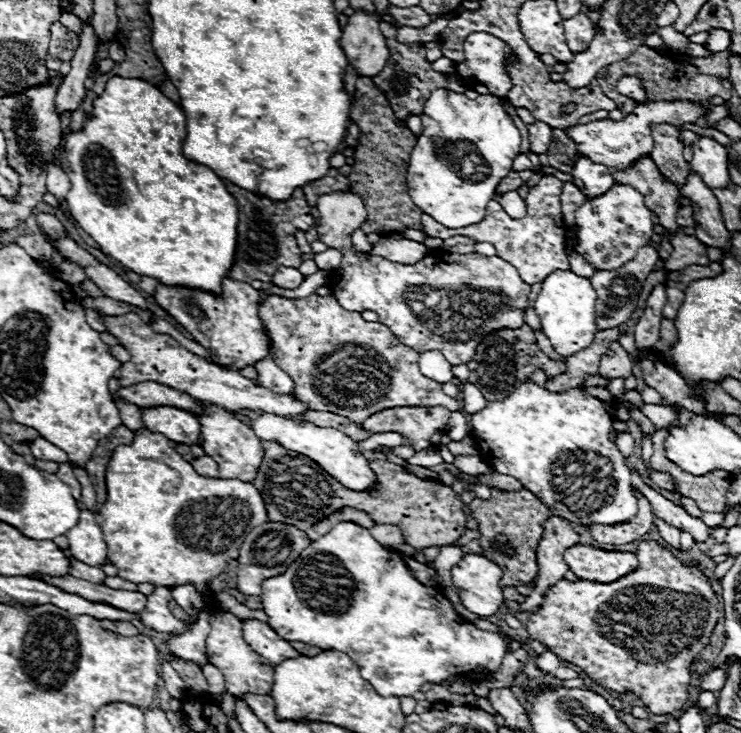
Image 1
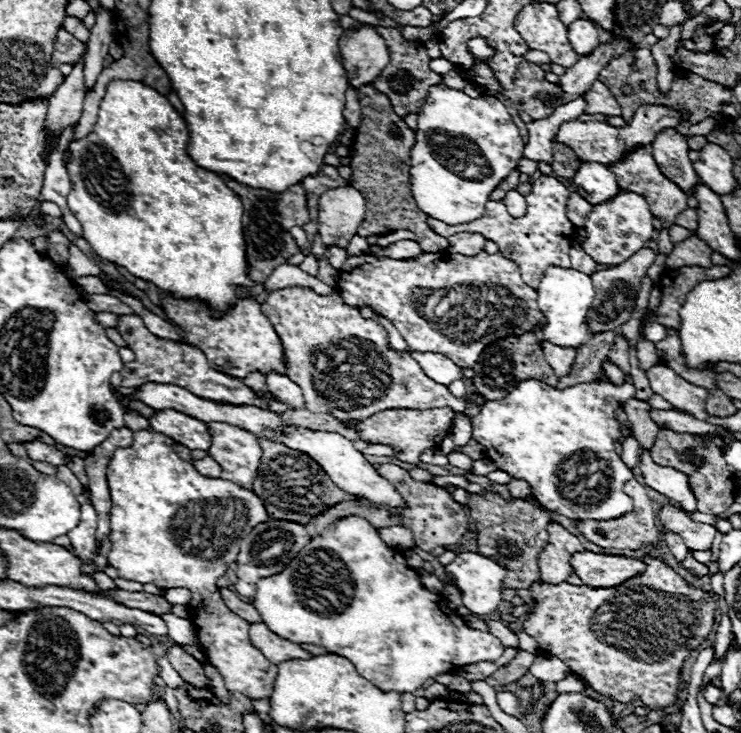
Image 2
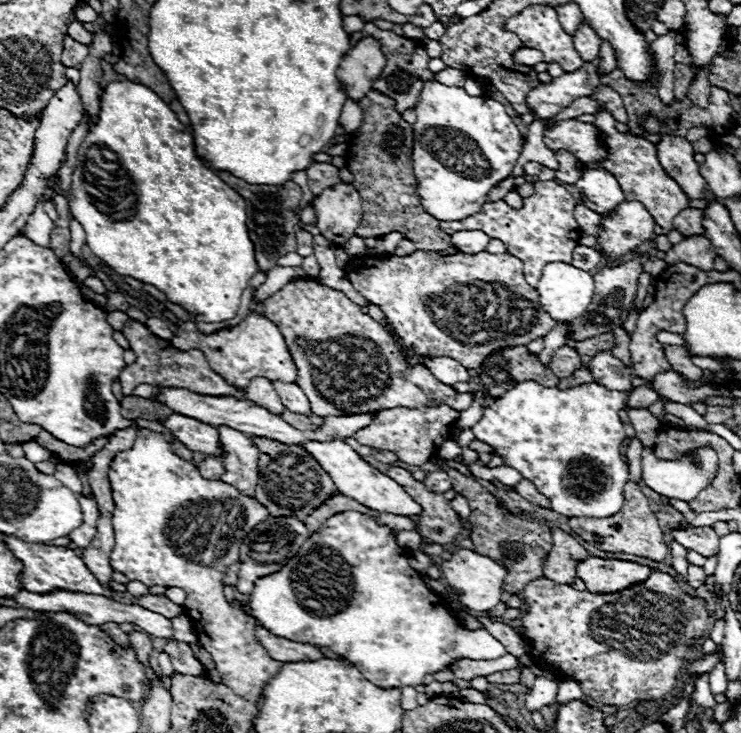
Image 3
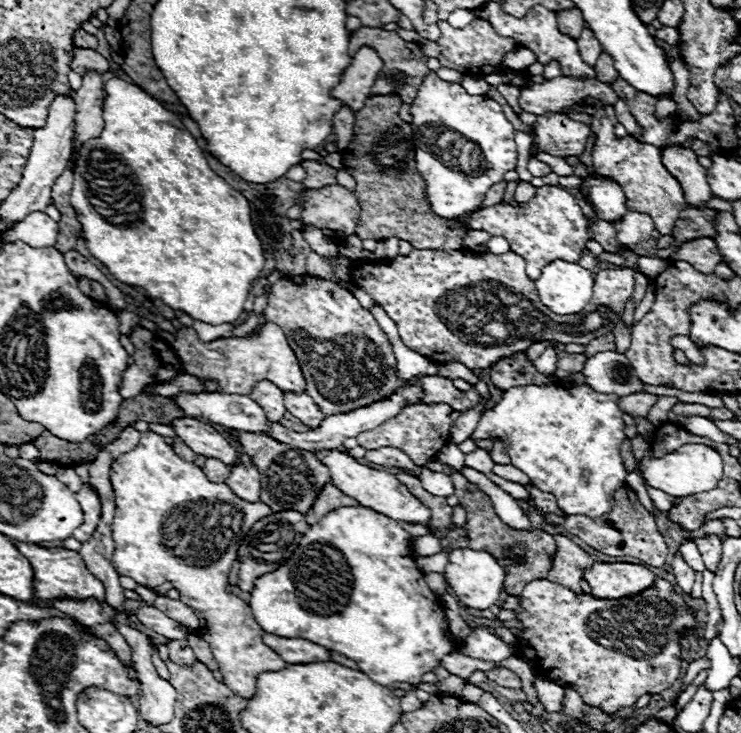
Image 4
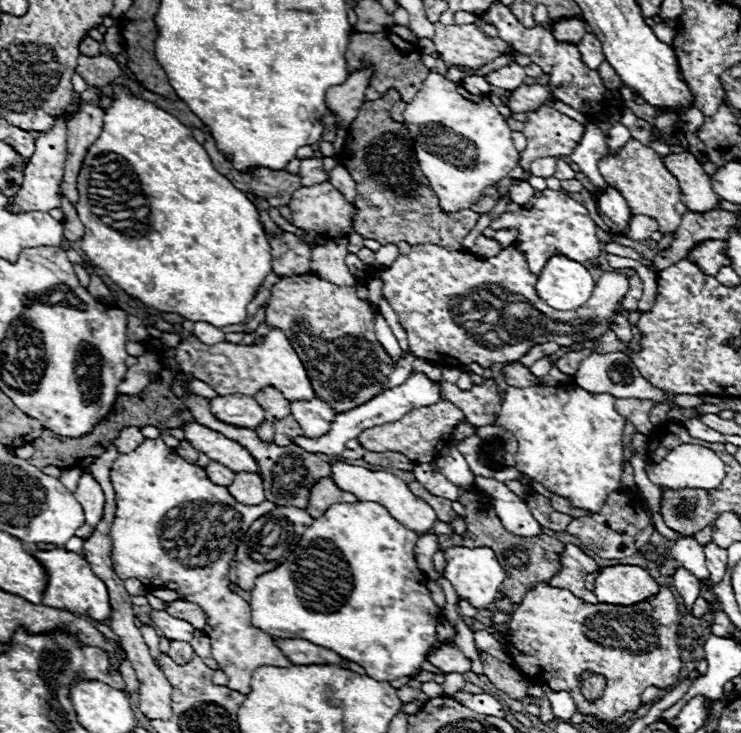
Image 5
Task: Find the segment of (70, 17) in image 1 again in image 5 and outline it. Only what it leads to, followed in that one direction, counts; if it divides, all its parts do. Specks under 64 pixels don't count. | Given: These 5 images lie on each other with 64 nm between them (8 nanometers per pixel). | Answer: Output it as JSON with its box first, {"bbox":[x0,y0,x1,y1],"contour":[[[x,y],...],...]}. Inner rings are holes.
{"bbox":[78,36,100,56],"contour":[[[84,36],[78,48],[80,48],[80,52],[86,54],[86,56],[96,56],[96,54],[100,54],[100,42],[96,42],[96,40],[90,38],[90,36]]]}

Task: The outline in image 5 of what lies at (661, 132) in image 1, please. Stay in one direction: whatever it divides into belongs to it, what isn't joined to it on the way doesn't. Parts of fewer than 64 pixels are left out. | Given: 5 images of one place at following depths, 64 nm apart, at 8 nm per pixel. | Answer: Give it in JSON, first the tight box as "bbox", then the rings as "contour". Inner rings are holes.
{"bbox":[664,152,720,212],"contour":[[[670,152],[664,158],[664,166],[676,176],[682,200],[690,212],[706,212],[718,208],[720,198],[718,194],[714,194],[710,186],[710,176],[702,170],[694,154]]]}

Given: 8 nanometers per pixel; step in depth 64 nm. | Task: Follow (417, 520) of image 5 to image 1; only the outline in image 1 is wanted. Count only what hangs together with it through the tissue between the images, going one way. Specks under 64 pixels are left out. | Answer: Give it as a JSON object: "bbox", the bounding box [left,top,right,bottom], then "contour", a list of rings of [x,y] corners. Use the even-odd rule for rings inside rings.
{"bbox":[238,408,376,490],"contour":[[[242,408],[238,412],[242,412],[242,416],[250,416],[252,428],[262,440],[274,440],[288,450],[294,450],[294,452],[308,456],[310,460],[318,462],[330,476],[340,480],[340,484],[344,484],[352,490],[364,490],[364,488],[374,486],[376,480],[374,480],[374,472],[368,466],[368,460],[360,454],[358,442],[354,442],[346,434],[342,434],[334,428],[320,428],[320,426],[314,426],[314,424],[304,422],[304,420],[284,418],[284,416],[276,416],[276,414],[262,412],[262,410]]]}

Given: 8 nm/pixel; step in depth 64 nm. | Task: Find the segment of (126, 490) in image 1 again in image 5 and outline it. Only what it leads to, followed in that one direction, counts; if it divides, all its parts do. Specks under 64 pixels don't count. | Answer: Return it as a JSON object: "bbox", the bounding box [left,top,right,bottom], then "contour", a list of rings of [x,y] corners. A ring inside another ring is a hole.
{"bbox":[110,438,292,694],"contour":[[[144,438],[136,450],[118,456],[110,478],[116,492],[116,518],[110,536],[118,576],[122,580],[136,578],[152,588],[176,582],[180,600],[202,606],[208,618],[206,636],[212,642],[212,658],[228,676],[232,690],[250,694],[252,674],[258,666],[290,666],[292,662],[274,646],[272,638],[252,626],[248,602],[228,588],[230,562],[240,538],[258,516],[274,510],[274,504],[238,504],[228,488],[210,482],[204,468],[180,458],[162,438]]]}

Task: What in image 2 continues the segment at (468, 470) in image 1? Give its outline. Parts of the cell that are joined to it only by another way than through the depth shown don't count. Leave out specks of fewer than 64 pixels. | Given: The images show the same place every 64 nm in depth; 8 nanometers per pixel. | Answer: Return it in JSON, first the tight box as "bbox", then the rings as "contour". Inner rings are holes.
{"bbox":[470,460,496,476],"contour":[[[473,460],[472,470],[470,472],[476,475],[486,476],[494,470],[496,470],[496,466],[491,460]]]}

